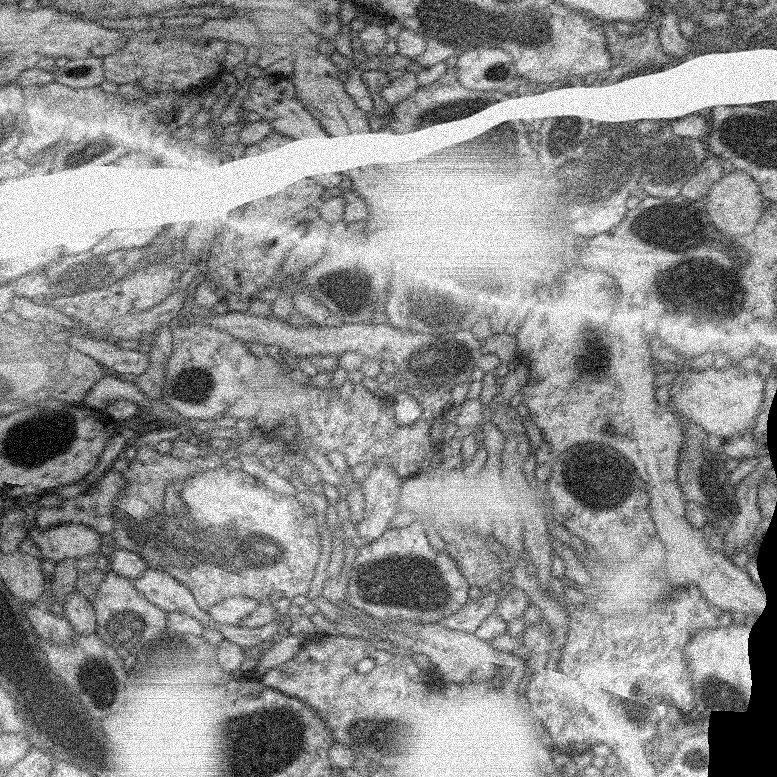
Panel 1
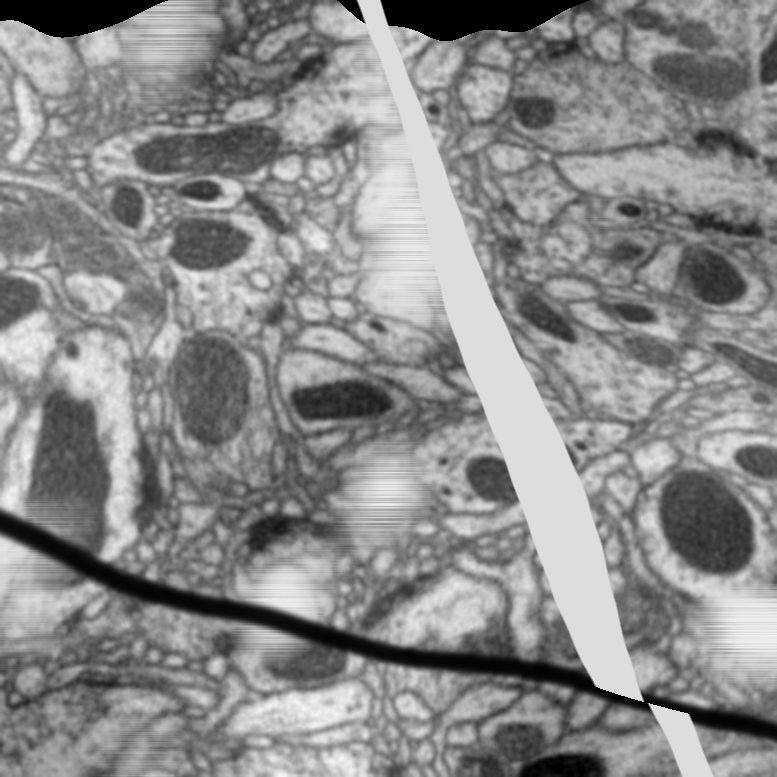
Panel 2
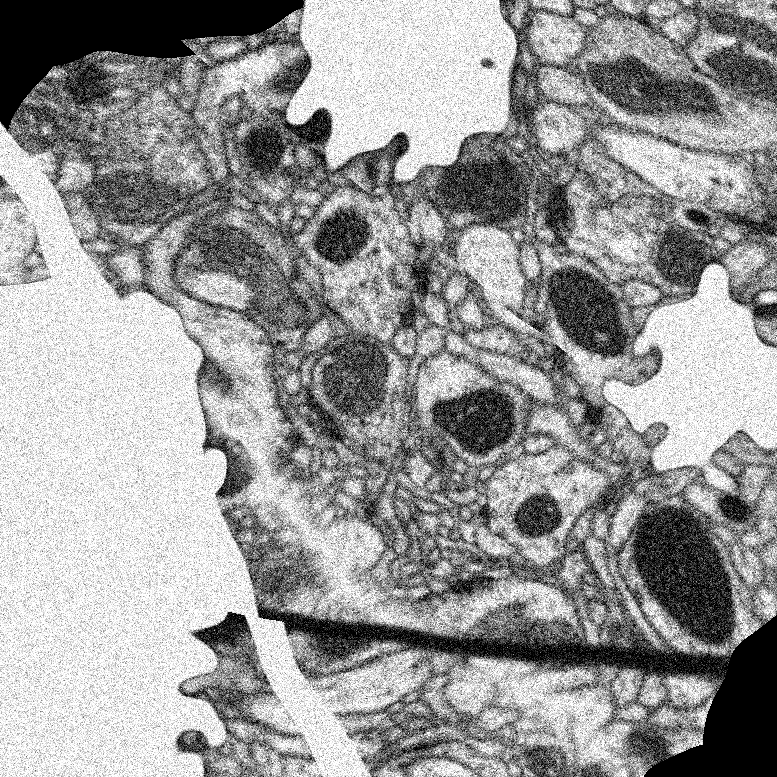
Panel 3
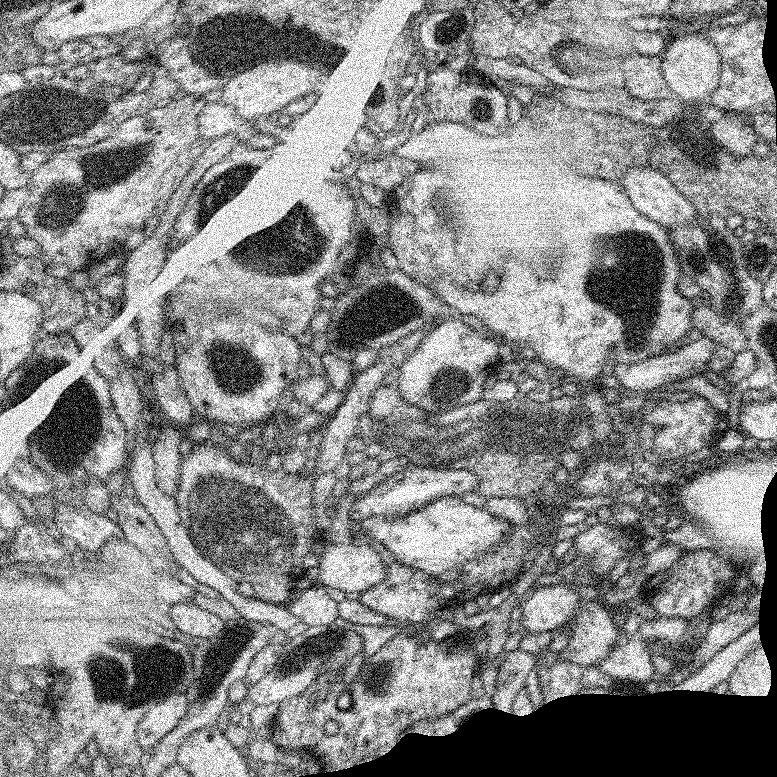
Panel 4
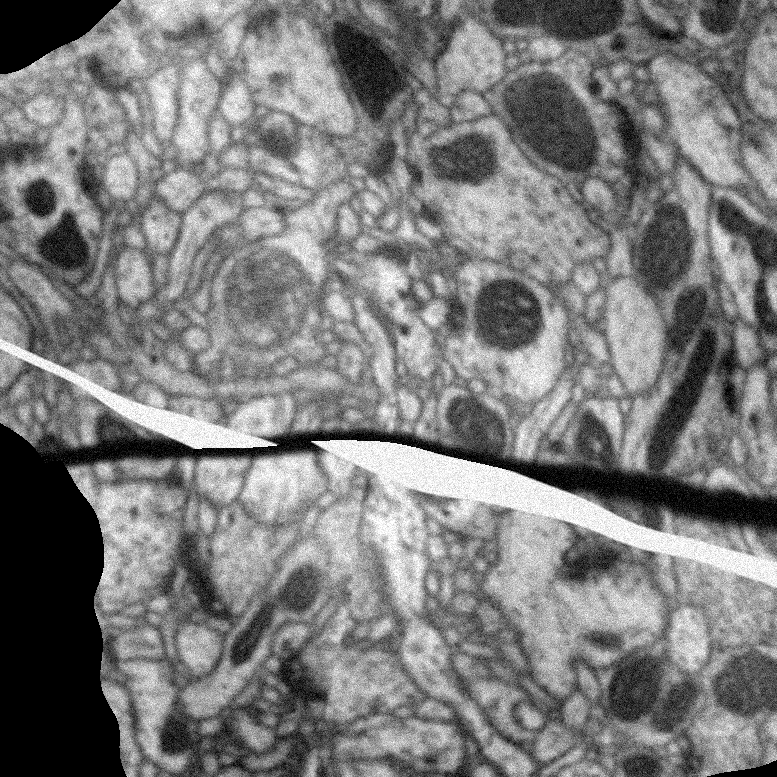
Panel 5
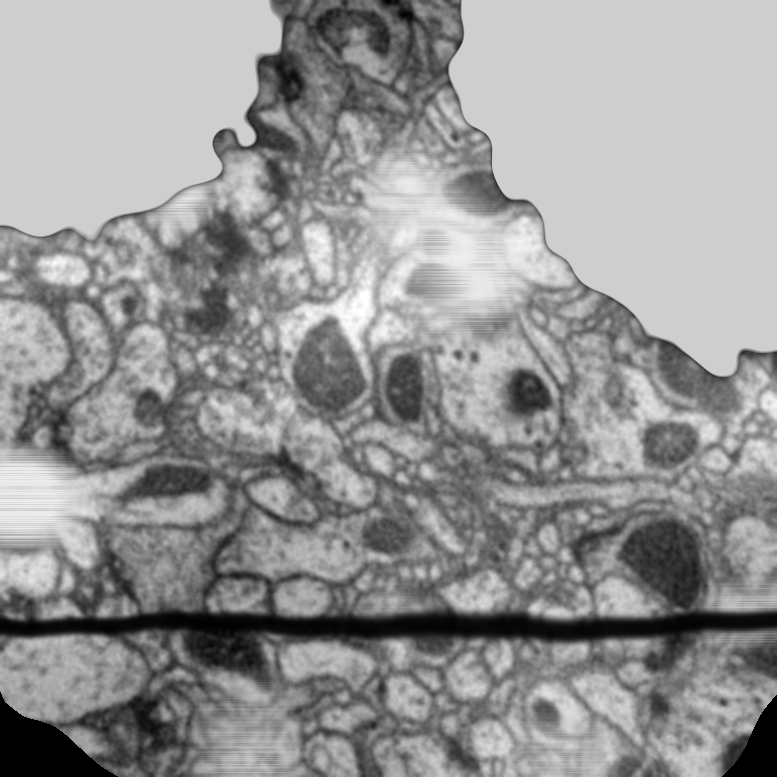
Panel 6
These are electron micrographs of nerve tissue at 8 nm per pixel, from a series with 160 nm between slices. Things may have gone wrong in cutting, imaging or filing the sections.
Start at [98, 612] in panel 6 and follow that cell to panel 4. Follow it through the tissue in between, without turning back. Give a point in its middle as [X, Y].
[404, 683]

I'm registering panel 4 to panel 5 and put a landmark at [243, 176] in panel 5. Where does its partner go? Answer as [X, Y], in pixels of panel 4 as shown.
[111, 475]

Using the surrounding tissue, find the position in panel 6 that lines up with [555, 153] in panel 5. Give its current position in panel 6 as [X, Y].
[677, 375]

